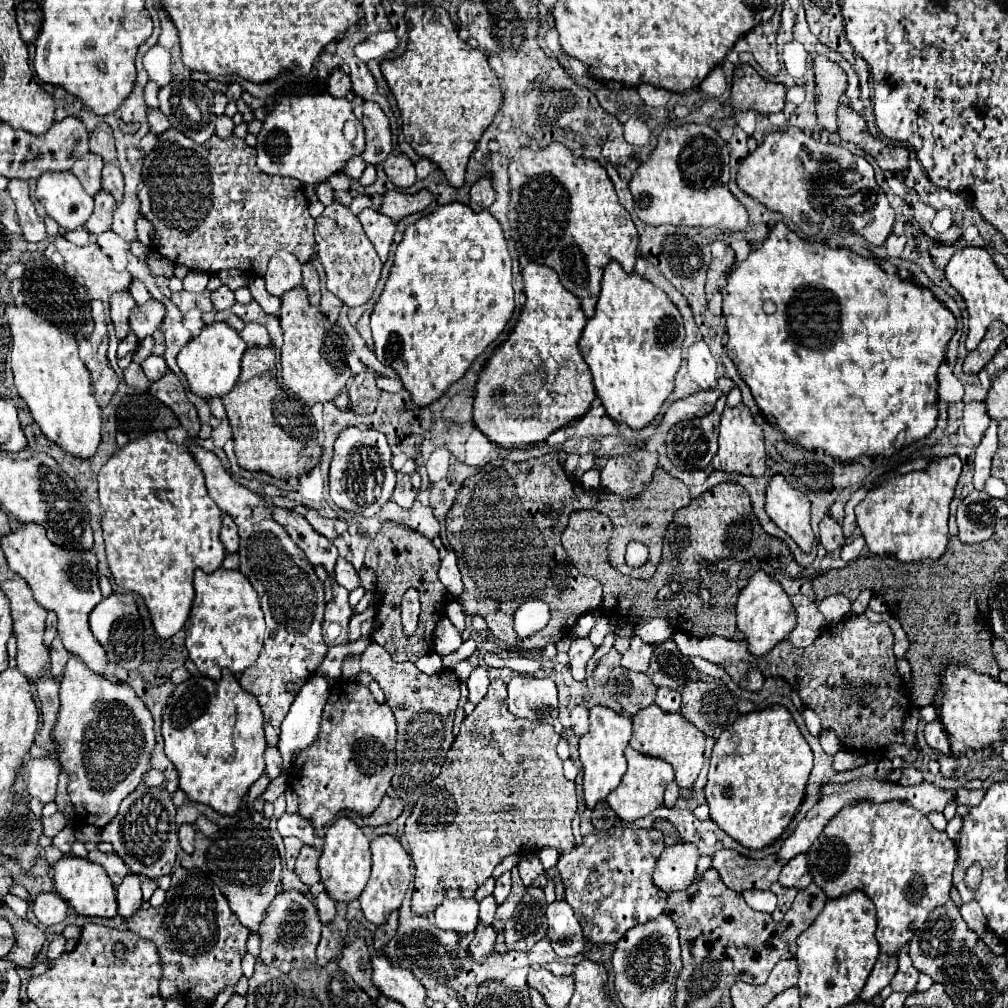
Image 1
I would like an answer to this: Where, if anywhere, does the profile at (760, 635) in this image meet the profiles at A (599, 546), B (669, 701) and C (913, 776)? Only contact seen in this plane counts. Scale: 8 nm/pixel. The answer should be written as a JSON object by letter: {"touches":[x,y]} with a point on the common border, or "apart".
{"A":{"touches":[735,608]},"B":"apart","C":"apart"}

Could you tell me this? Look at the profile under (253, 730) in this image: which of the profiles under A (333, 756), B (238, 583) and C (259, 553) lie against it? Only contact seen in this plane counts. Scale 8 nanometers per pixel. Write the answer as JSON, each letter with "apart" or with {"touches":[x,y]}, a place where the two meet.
{"A":"apart","B":{"touches":[220,674]},"C":{"touches":[259,705]}}

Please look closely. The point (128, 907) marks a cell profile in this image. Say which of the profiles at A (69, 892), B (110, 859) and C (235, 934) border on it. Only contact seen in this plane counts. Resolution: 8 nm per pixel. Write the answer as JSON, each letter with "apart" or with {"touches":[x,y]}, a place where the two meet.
{"A":{"touches":[116,900]},"B":{"touches":[122,879]},"C":{"touches":[132,913]}}

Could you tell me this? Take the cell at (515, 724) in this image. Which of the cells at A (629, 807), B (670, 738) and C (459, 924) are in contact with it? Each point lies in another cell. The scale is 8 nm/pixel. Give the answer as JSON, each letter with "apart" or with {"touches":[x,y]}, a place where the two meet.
{"A":"apart","B":"apart","C":{"touches":[450,898]}}

